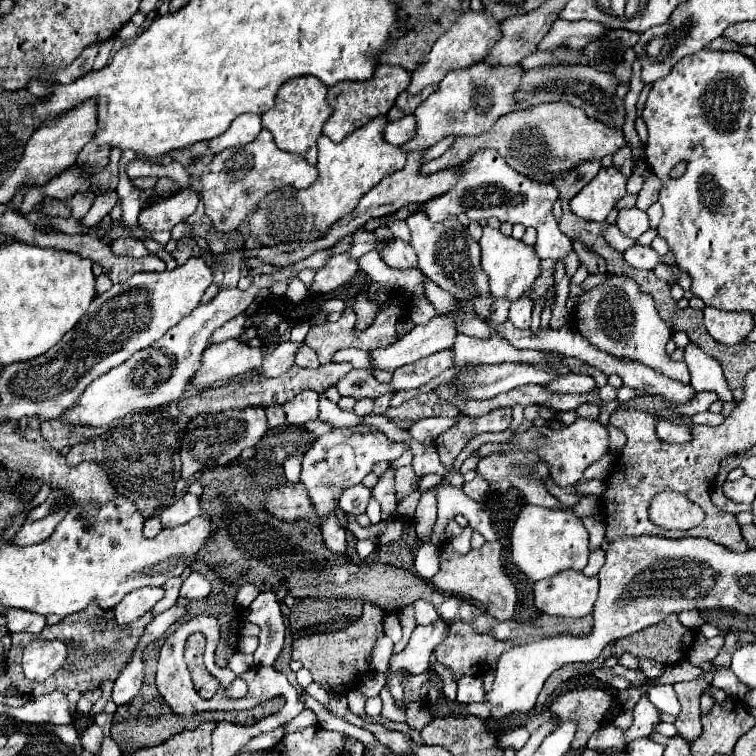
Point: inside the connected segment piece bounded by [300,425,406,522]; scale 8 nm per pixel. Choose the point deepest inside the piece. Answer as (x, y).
(328, 469)

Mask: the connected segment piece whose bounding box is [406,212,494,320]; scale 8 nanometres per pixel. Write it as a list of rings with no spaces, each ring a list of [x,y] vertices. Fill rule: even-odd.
[[[414,212],[406,218],[408,228],[412,230],[412,248],[418,256],[418,266],[420,270],[432,280],[436,282],[442,290],[450,292],[456,300],[468,302],[476,308],[478,316],[482,320],[490,318],[490,308],[492,308],[492,294],[490,294],[490,286],[488,286],[488,276],[484,274],[482,266],[480,266],[480,246],[478,242],[474,242],[468,232],[460,226],[458,218],[452,216],[440,224],[432,224],[424,212]],[[454,274],[460,276],[458,282],[454,282]]]

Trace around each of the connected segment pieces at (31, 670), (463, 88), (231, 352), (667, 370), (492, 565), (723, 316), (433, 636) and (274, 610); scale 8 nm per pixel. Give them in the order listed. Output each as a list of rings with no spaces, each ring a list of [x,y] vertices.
[[[36,638],[24,648],[24,656],[22,656],[24,674],[30,680],[46,680],[58,668],[62,668],[66,656],[68,656],[66,644],[62,644],[60,640]]]
[[[478,62],[466,70],[454,70],[444,76],[438,90],[432,92],[420,108],[416,108],[416,134],[402,144],[404,152],[424,150],[434,146],[446,136],[478,136],[488,132],[496,120],[504,114],[514,112],[514,92],[520,86],[522,66],[488,66]]]
[[[230,338],[220,344],[212,344],[202,354],[202,366],[192,374],[190,384],[194,388],[214,386],[220,380],[234,378],[238,374],[246,374],[262,366],[262,350],[252,348],[248,344],[240,344]]]
[[[610,276],[610,280],[598,288],[580,296],[580,306],[574,314],[574,324],[578,332],[596,348],[612,354],[640,362],[672,380],[690,384],[690,372],[686,362],[674,362],[666,354],[666,342],[670,340],[670,328],[658,316],[654,300],[640,292],[640,288],[630,278]]]
[[[486,542],[478,550],[470,550],[468,554],[458,554],[450,550],[448,544],[440,546],[440,572],[432,578],[432,584],[442,592],[452,596],[466,596],[474,598],[484,604],[486,612],[496,620],[512,620],[516,610],[516,586],[504,574],[502,568],[502,544],[500,542]]]
[[[704,308],[704,326],[708,334],[726,346],[742,342],[754,328],[750,312],[720,312],[718,308]]]
[[[438,620],[428,626],[416,626],[404,652],[398,652],[390,658],[390,670],[404,668],[412,674],[422,674],[430,666],[428,662],[430,654],[446,638],[446,634],[448,634],[448,624],[444,620]]]
[[[262,592],[250,604],[248,616],[252,624],[260,626],[260,646],[254,652],[256,666],[272,666],[284,646],[286,630],[278,600],[272,592]]]

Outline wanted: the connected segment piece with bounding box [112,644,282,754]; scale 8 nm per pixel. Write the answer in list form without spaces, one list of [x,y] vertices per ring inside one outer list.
[[[148,644],[146,652],[144,652],[144,684],[140,688],[140,692],[136,694],[134,700],[130,700],[124,706],[118,706],[116,714],[114,714],[114,722],[112,722],[112,738],[114,742],[120,746],[122,754],[134,754],[140,748],[146,746],[158,746],[164,744],[170,736],[180,734],[184,730],[194,730],[196,726],[200,726],[202,722],[234,722],[234,724],[256,724],[258,720],[262,720],[264,716],[270,716],[274,712],[280,710],[280,702],[270,700],[268,704],[260,704],[248,712],[202,712],[196,714],[188,720],[180,720],[176,716],[172,716],[172,712],[168,712],[168,704],[164,704],[164,700],[160,700],[160,694],[156,692],[156,684],[154,684],[154,674],[156,674],[156,660],[158,660],[158,652],[160,646],[158,644]]]

